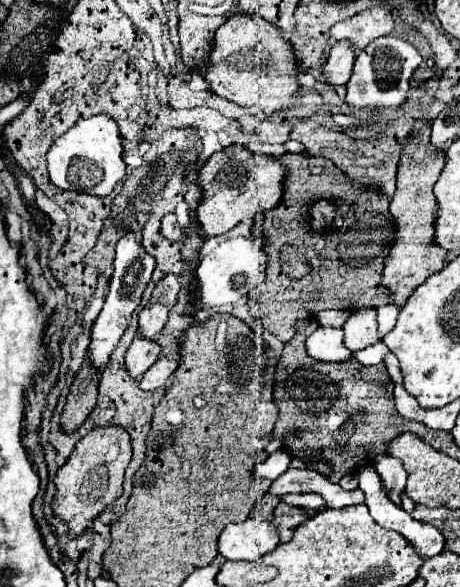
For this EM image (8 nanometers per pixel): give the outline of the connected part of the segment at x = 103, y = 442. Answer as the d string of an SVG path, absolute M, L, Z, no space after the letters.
M97 426L81 438L69 456L69 460L57 470L55 484L57 496L53 500L55 516L65 520L71 528L71 536L81 534L91 528L93 520L103 512L103 508L121 492L123 472L131 460L131 442L127 430L121 426Z

